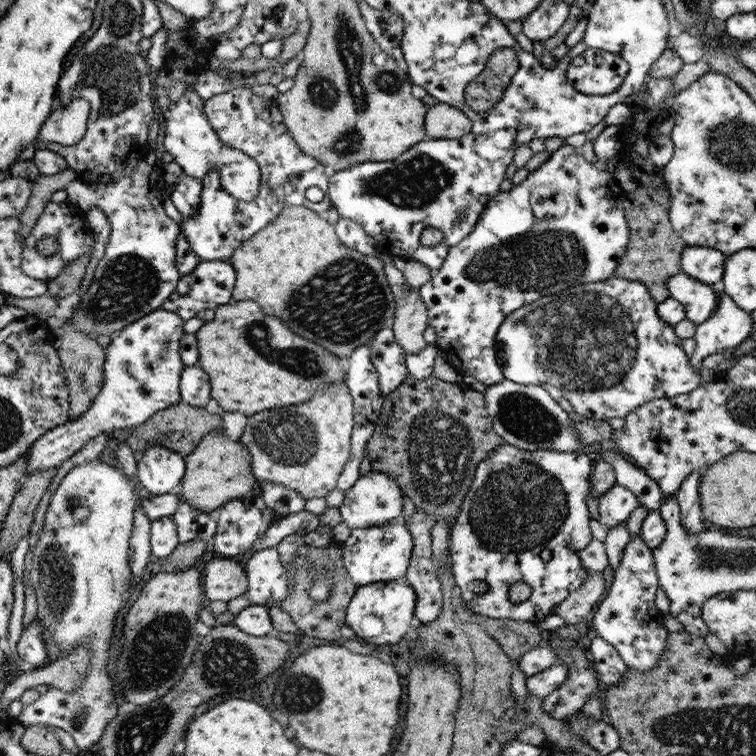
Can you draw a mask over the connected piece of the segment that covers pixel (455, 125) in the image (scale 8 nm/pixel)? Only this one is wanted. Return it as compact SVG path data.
M446 103L428 106L425 116L426 137L430 139L460 139L473 127L464 112Z

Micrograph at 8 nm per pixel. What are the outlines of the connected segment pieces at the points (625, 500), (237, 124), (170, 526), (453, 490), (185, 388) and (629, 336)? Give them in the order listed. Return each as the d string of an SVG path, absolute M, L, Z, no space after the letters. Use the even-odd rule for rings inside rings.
M614 484L609 491L598 497L598 502L598 520L607 528L616 528L618 524L626 522L639 505L638 498L622 484Z
M236 87L208 98L204 112L224 146L240 150L258 163L261 182L258 194L250 202L246 202L226 192L218 169L210 169L204 175L201 180L203 187L200 205L190 217L183 217L181 230L190 244L190 250L200 260L230 259L242 242L276 219L286 205L305 206L321 215L327 214L330 206L333 206L330 196L327 195L330 171L316 158L300 150L284 123L276 99L261 98L250 88ZM292 174L296 175L294 182L290 180ZM310 186L322 189L322 201L311 202L306 198L305 192Z
M162 516L151 522L150 542L152 557L155 560L166 561L170 553L181 543L172 516Z
M408 375L394 392L384 396L367 456L371 470L393 477L416 508L436 516L439 522L446 518L454 524L478 463L504 444L493 432L483 393L433 375L424 380Z
M198 365L186 367L179 384L181 400L196 408L203 408L210 400L211 390L208 376Z
M616 276L600 282L578 284L564 291L544 296L533 304L528 304L507 317L500 326L495 343L496 360L506 380L523 385L536 385L550 393L550 396L566 412L578 412L586 419L608 421L611 418L625 418L632 409L654 399L669 399L692 392L702 384L699 372L692 371L688 357L681 345L682 340L676 335L674 328L663 322L657 312L658 303L649 294L648 287L642 281L626 280Z

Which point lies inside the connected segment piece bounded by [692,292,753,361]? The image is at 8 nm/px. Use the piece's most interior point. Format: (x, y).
(730, 326)

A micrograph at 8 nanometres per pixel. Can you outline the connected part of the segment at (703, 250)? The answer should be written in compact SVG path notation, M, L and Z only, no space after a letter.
M686 247L681 256L681 272L709 285L723 280L728 256L710 247Z

